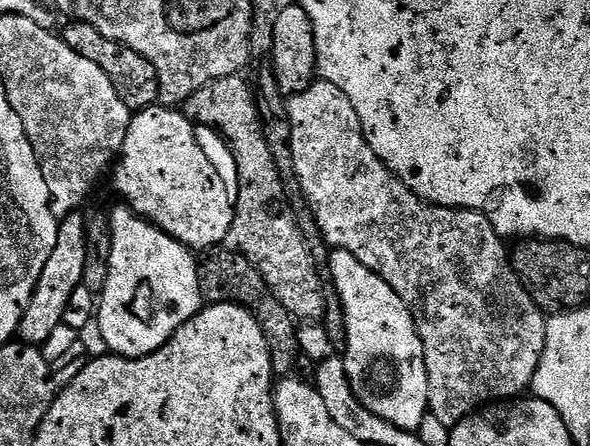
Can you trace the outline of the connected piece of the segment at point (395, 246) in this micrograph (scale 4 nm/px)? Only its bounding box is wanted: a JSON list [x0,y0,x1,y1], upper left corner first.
[285,81,547,429]

